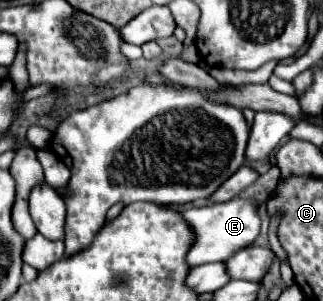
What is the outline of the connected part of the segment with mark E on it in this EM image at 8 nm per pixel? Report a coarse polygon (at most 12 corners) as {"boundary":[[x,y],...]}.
{"boundary":[[257,203],[183,211],[195,233],[189,267],[229,259],[255,241]]}

